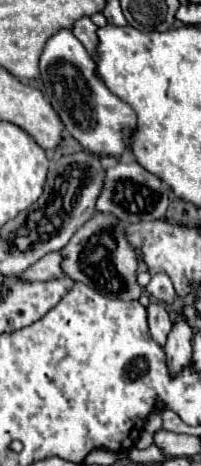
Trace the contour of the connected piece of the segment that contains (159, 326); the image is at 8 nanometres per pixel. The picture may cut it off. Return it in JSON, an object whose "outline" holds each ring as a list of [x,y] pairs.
{"outline":[[[151,303],[147,307],[147,315],[149,315],[151,337],[155,339],[155,343],[159,343],[161,347],[165,347],[165,339],[167,339],[171,327],[173,327],[173,321],[169,317],[169,311],[161,303]]]}

